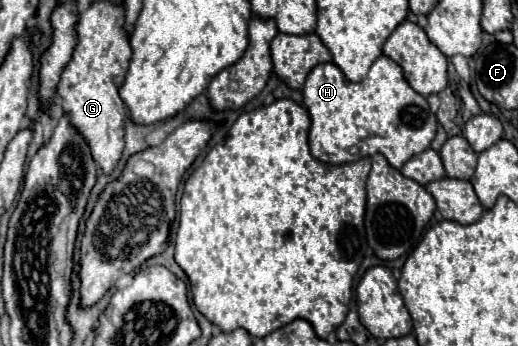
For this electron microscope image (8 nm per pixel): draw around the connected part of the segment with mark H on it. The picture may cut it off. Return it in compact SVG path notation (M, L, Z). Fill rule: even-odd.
M380 56L362 82L350 82L342 70L328 62L318 64L306 78L304 104L310 114L310 152L324 164L350 164L360 158L382 154L396 170L406 160L430 148L438 120L430 112L424 96L416 94L404 80L402 68Z

